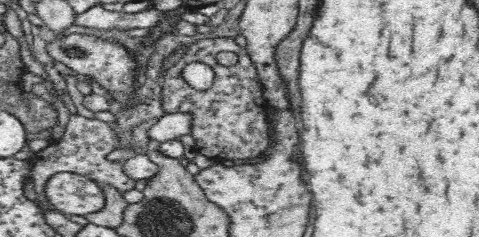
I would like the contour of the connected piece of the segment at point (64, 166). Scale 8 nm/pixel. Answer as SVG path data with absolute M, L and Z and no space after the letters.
M78 113L69 116L63 136L58 140L53 140L45 149L37 152L33 159L31 168L31 179L34 182L34 191L37 194L45 193L46 182L60 172L72 172L99 182L100 186L110 186L121 194L135 188L135 181L124 173L122 161L112 161L106 156L120 148L120 138L107 122L99 119L90 119Z

